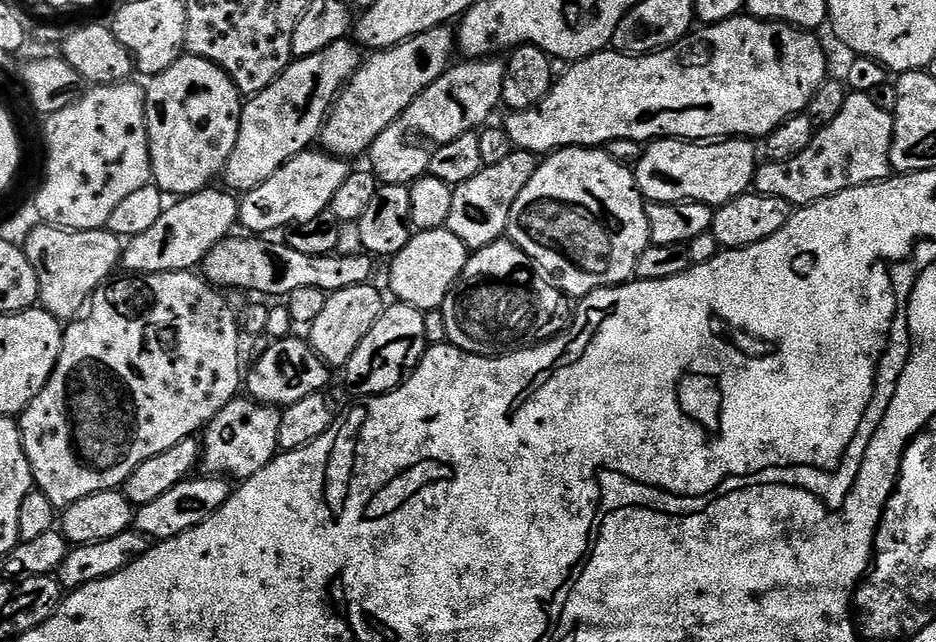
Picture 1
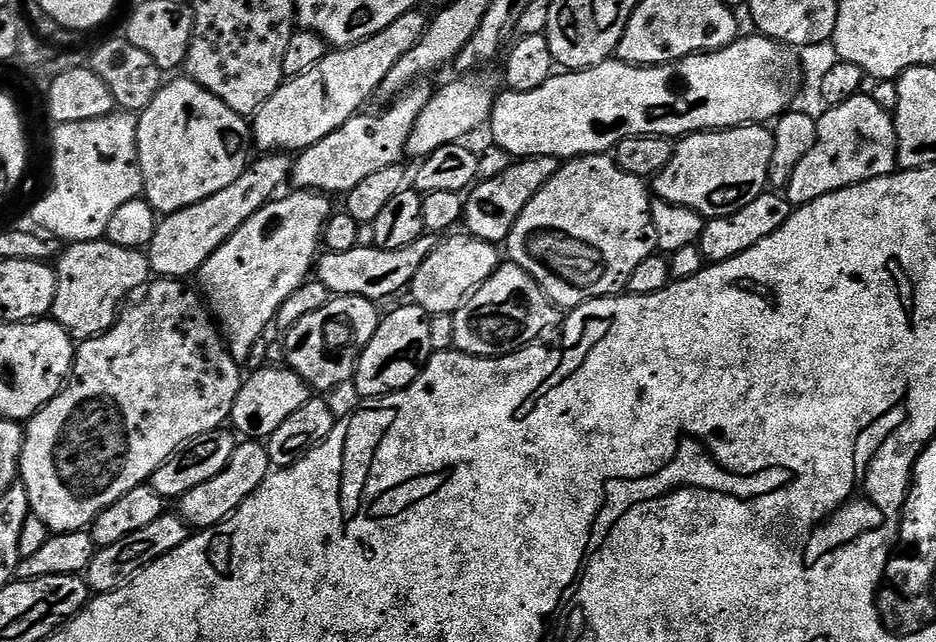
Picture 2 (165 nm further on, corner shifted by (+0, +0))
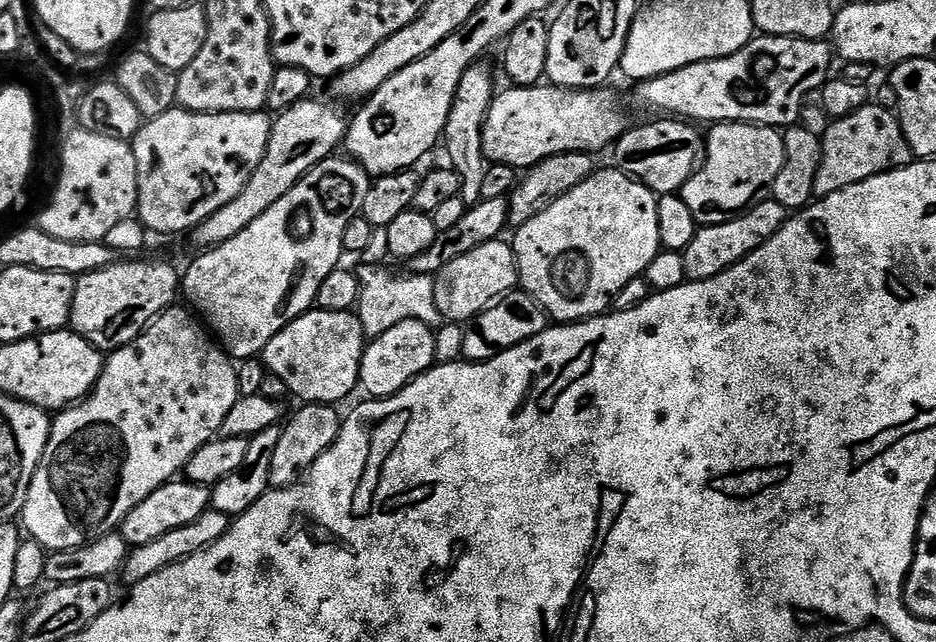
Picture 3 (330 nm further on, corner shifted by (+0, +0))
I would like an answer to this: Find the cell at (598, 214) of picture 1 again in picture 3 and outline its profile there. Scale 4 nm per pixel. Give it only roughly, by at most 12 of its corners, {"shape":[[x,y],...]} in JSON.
{"shape":[[593,171],[515,229],[519,287],[605,315],[662,251],[657,193]]}

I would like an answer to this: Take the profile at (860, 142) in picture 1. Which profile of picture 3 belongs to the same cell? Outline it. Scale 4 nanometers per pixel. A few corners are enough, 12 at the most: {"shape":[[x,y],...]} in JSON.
{"shape":[[875,102],[822,132],[813,197],[913,163]]}

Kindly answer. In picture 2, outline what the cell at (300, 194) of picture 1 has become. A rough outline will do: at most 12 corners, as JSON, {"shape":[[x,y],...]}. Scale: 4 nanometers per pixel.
{"shape":[[417,82],[351,116],[292,165],[300,190],[346,194],[400,164],[432,97]]}

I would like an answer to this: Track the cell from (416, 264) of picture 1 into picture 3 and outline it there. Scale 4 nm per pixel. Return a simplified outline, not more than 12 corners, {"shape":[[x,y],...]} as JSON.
{"shape":[[507,239],[454,258],[434,277],[448,322],[471,322],[518,284]]}

